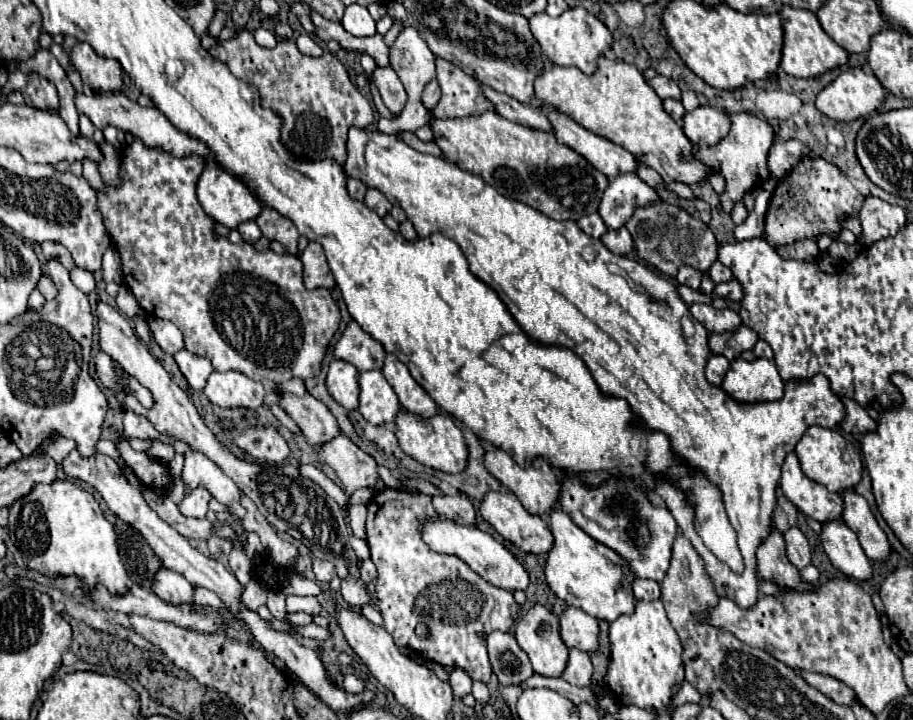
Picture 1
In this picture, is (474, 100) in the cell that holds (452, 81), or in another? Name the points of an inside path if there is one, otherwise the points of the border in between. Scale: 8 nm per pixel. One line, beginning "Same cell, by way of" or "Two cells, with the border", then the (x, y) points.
Same cell, by way of (464, 79)

